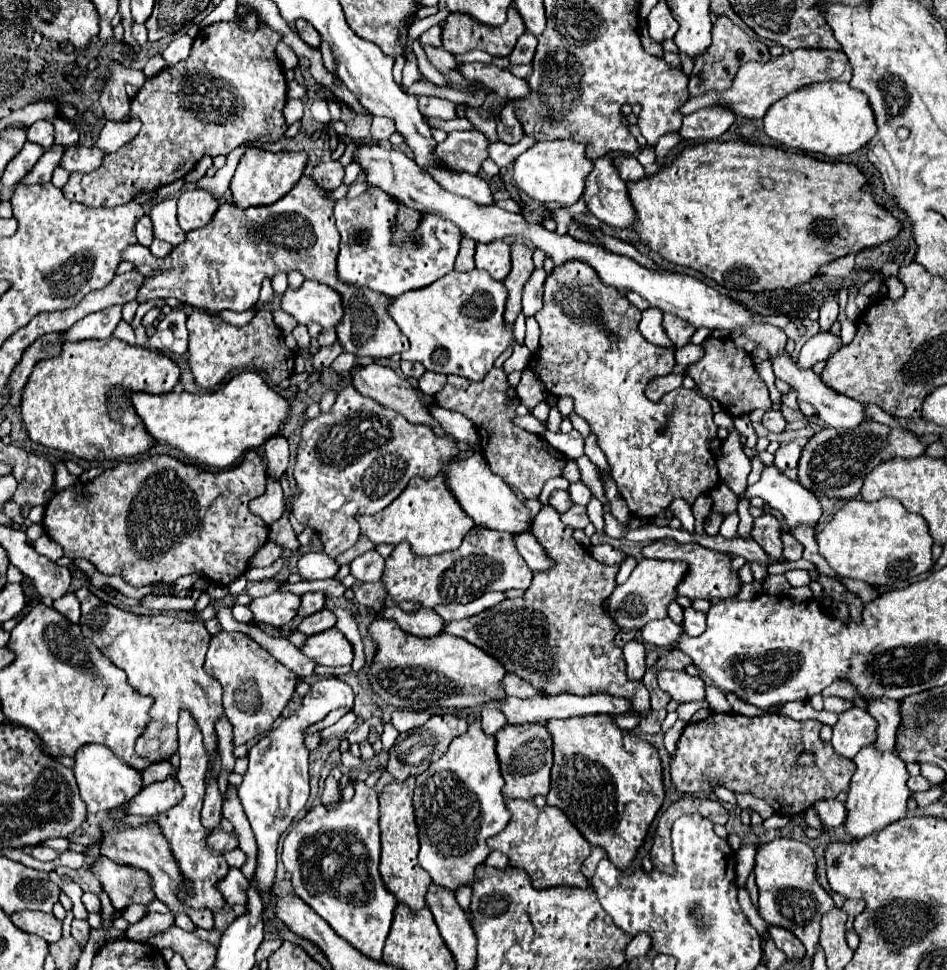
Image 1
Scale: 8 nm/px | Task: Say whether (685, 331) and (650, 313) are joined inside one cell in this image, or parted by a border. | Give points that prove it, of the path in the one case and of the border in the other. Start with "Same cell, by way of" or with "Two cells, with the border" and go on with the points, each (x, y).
Two cells, with the border (664, 313), (663, 323), (665, 326), (665, 331), (667, 332), (669, 339), (671, 339), (671, 341), (673, 342), (674, 348)

